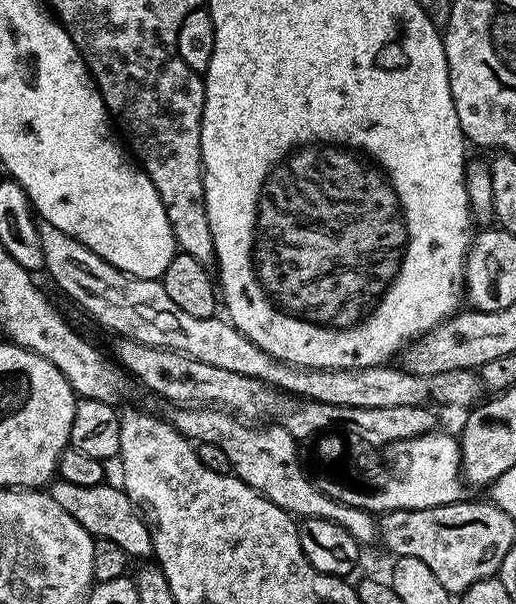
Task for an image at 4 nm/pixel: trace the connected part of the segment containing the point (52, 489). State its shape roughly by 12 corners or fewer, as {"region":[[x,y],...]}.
{"region":[[55,479],[48,492],[91,537],[127,558],[154,552],[150,528],[117,484]]}

